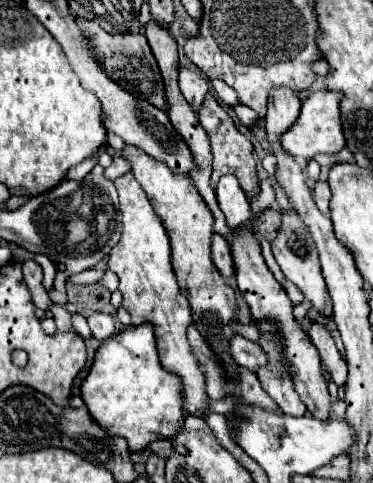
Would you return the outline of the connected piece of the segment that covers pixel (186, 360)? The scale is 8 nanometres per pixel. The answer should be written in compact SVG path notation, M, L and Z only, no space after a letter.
M123 174L121 178L115 180L115 188L119 192L119 202L121 202L121 210L123 210L123 236L119 240L119 244L111 250L107 266L111 272L115 272L119 276L119 290L123 294L123 308L131 314L131 326L141 326L141 324L151 324L155 330L155 338L157 338L157 352L159 352L159 360L161 366L179 376L181 384L183 384L183 408L187 414L195 414L195 416L205 416L209 412L209 396L205 392L205 376L203 370L199 366L199 360L195 358L189 340L187 340L187 328L193 324L191 318L191 308L185 296L181 296L179 284L175 280L175 272L171 268L171 246L169 246L169 238L165 234L165 228L161 224L161 220L157 218L157 214L153 212L143 188L135 182L133 174Z

